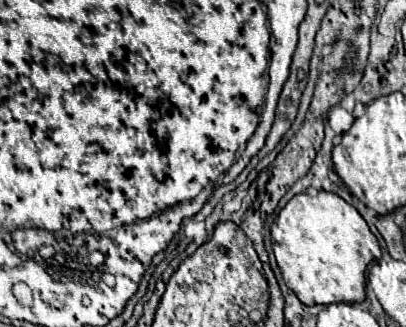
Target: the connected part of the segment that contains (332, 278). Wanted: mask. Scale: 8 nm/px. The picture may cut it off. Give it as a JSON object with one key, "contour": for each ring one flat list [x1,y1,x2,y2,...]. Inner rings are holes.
{"contour":[[332,192,296,194,272,224,272,246,286,286,306,306,364,302,366,266,382,256,376,236,354,206]]}

